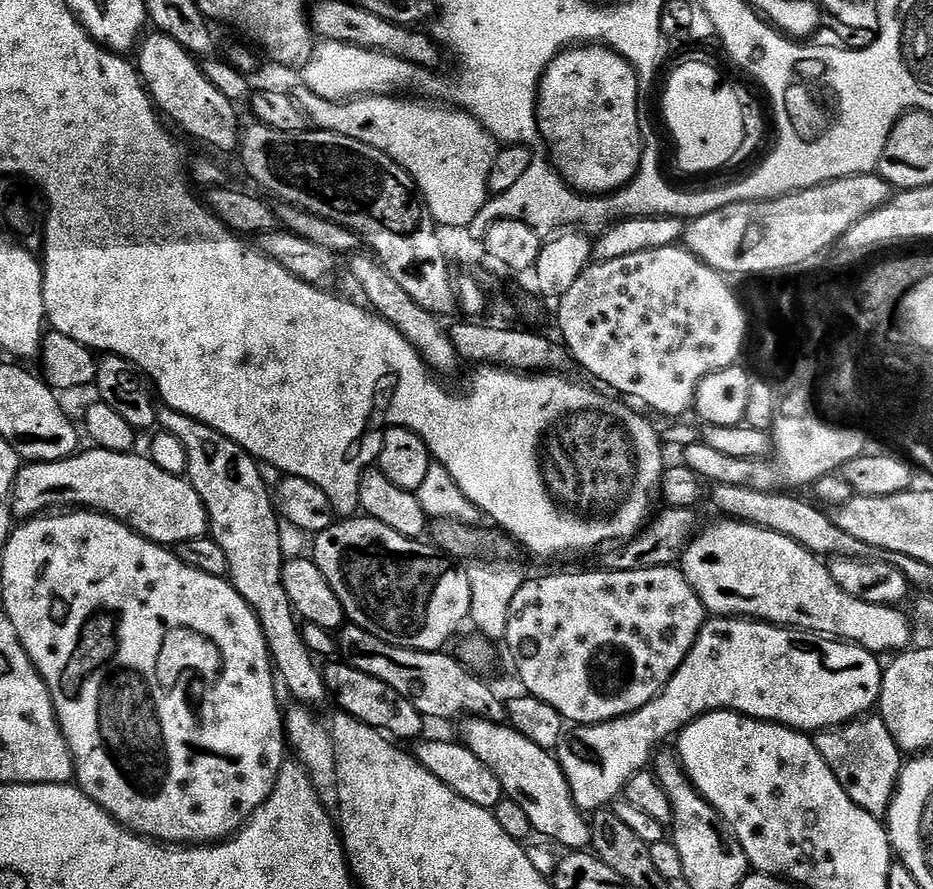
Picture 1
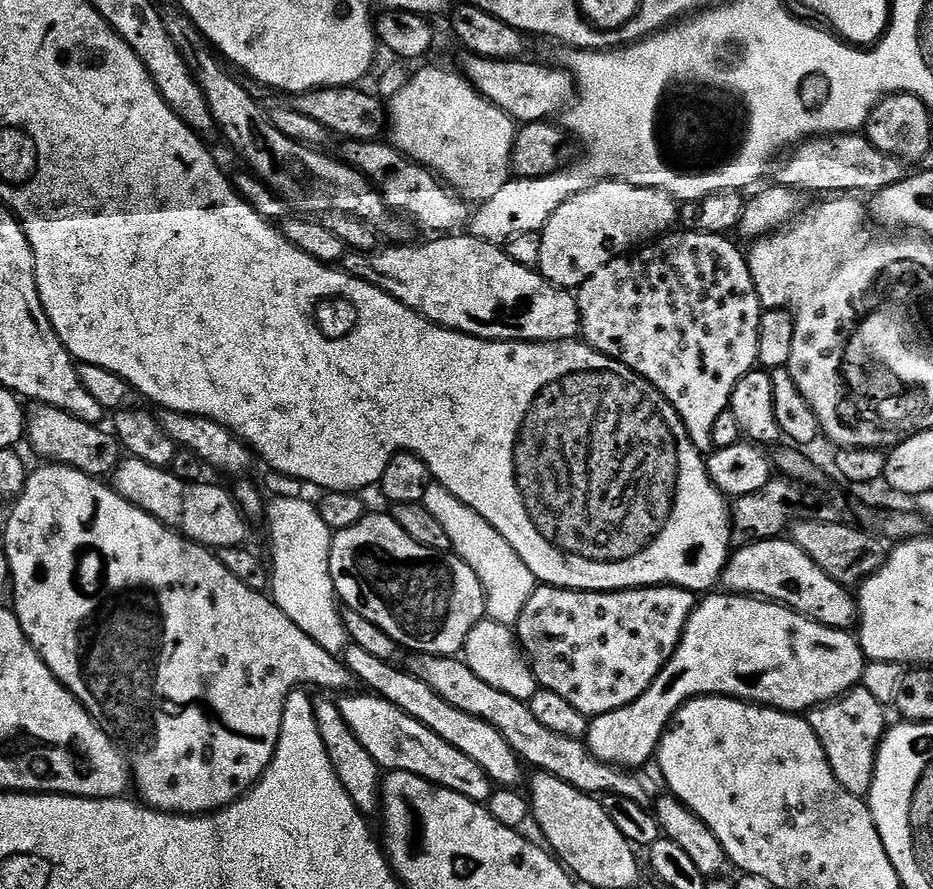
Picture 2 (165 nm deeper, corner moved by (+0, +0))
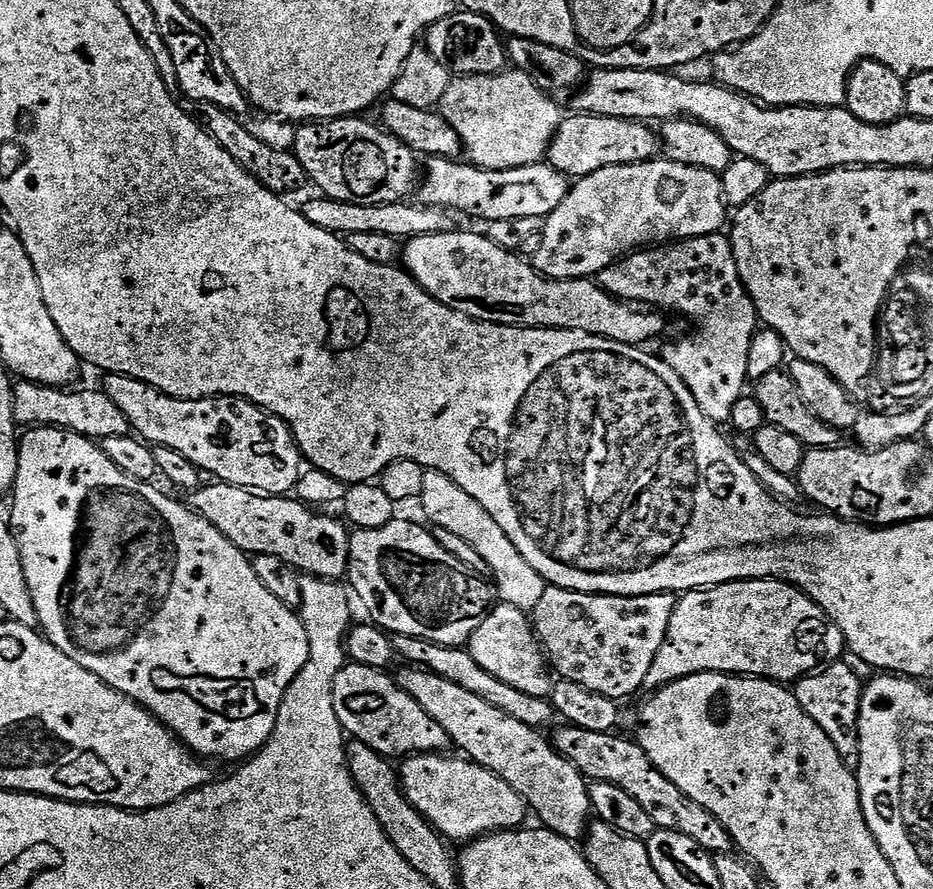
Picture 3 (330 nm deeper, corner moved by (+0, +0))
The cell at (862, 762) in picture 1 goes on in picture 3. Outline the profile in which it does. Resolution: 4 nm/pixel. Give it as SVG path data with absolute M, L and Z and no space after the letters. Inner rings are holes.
M829 663L823 670L795 681L794 691L798 706L802 706L802 710L806 710L806 714L810 714L810 718L814 718L822 730L826 730L844 765L855 770L860 764L860 699L864 693L864 684L859 674L844 663Z

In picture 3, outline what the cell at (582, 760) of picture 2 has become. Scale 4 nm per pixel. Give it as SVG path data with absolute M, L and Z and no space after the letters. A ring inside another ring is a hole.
M560 726L553 736L550 736L550 743L559 756L567 758L571 764L579 770L585 780L598 783L612 783L616 787L630 794L635 801L646 810L653 819L657 829L665 828L674 830L678 834L686 834L698 842L707 852L719 854L721 852L732 852L734 845L726 826L710 814L704 806L698 806L666 774L662 774L650 762L646 750L635 739L627 740L624 736L616 736L612 732L595 732L594 730L582 730L571 726Z

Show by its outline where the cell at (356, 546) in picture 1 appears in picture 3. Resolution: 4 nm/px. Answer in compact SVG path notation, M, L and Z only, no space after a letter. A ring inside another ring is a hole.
M397 518L378 530L361 528L353 531L348 537L347 587L368 611L367 619L392 636L413 636L451 648L467 645L480 621L493 607L493 589L485 577L476 576L465 564L458 562L454 554L442 550L431 531L421 524Z

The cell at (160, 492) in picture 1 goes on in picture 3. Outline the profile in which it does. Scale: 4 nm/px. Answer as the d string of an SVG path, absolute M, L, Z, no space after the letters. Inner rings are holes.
M208 483L191 493L190 507L241 552L277 556L291 568L329 582L339 581L347 573L350 532L343 519L319 516L319 511L295 498L262 496L233 484Z

